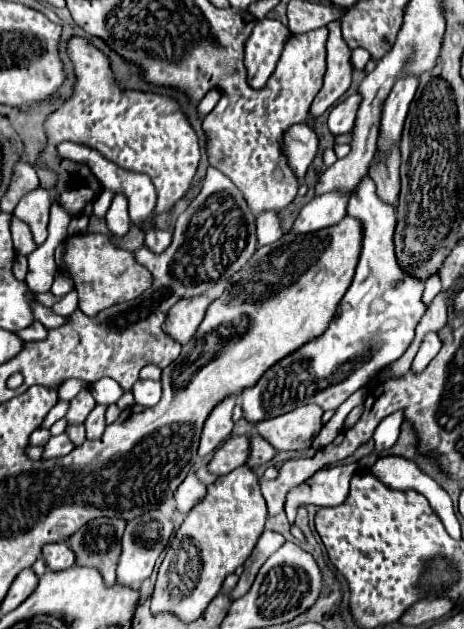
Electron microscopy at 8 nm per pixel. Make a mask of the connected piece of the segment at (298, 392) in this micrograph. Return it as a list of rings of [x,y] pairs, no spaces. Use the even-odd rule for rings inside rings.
[[[362,179],[350,197],[348,215],[362,223],[362,253],[354,281],[346,291],[338,315],[326,333],[270,367],[262,379],[242,391],[242,409],[248,423],[260,423],[284,415],[300,405],[316,403],[324,411],[338,409],[374,373],[404,355],[414,339],[414,329],[422,319],[424,285],[406,275],[394,257],[395,208],[378,199],[374,181]]]

